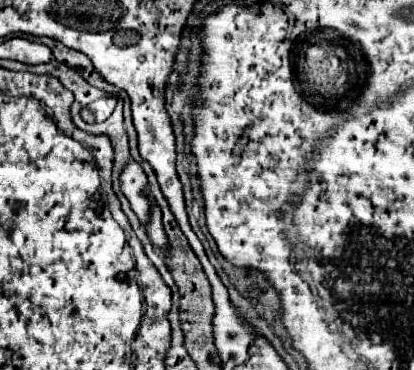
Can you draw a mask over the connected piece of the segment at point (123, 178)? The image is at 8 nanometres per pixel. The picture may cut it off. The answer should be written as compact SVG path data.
M128 161L120 173L120 191L130 201L132 211L138 215L140 223L146 227L150 221L150 201L146 197L146 173L136 161Z

